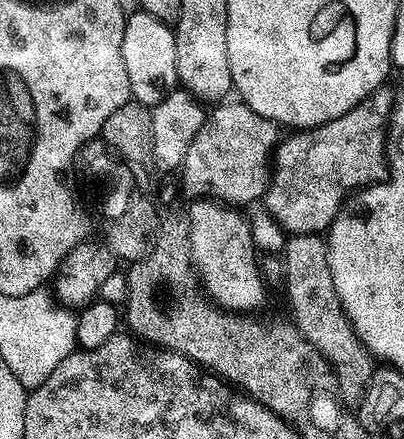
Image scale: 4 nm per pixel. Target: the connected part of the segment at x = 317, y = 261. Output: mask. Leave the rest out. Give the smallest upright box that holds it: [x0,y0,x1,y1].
[283,235,375,409]

